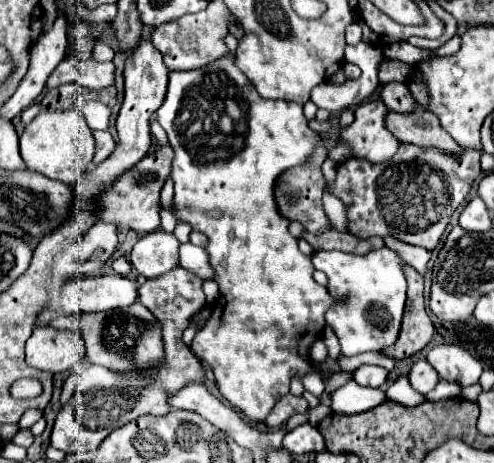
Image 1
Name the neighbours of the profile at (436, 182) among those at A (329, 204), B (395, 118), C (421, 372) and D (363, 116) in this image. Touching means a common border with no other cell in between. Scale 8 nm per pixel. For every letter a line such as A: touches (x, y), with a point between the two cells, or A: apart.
A: touches (345, 207)
B: touches (431, 146)
C: apart
D: touches (377, 162)

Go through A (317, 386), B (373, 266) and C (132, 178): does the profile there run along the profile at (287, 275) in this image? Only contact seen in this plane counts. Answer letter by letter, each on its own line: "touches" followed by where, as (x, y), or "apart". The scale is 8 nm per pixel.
A: touches (310, 372)
B: touches (329, 305)
C: touches (172, 158)

